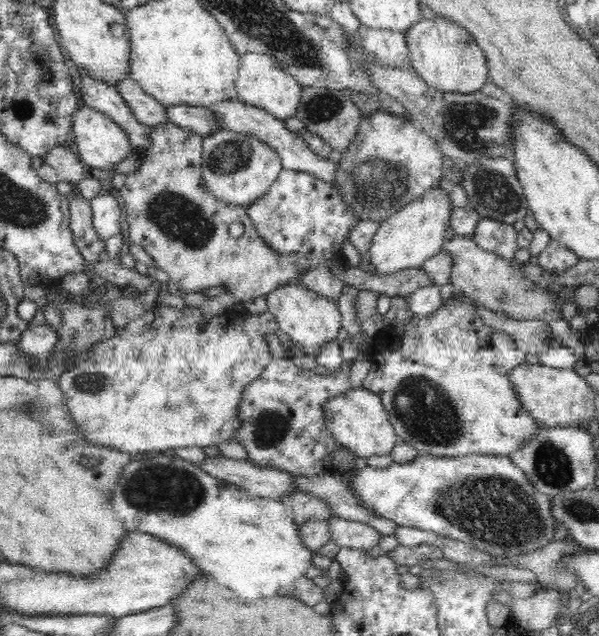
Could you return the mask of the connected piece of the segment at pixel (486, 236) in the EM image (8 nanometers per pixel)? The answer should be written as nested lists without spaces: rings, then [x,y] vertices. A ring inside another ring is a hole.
[[[492,218],[481,219],[473,240],[478,246],[508,259],[512,259],[519,249],[514,226]]]

